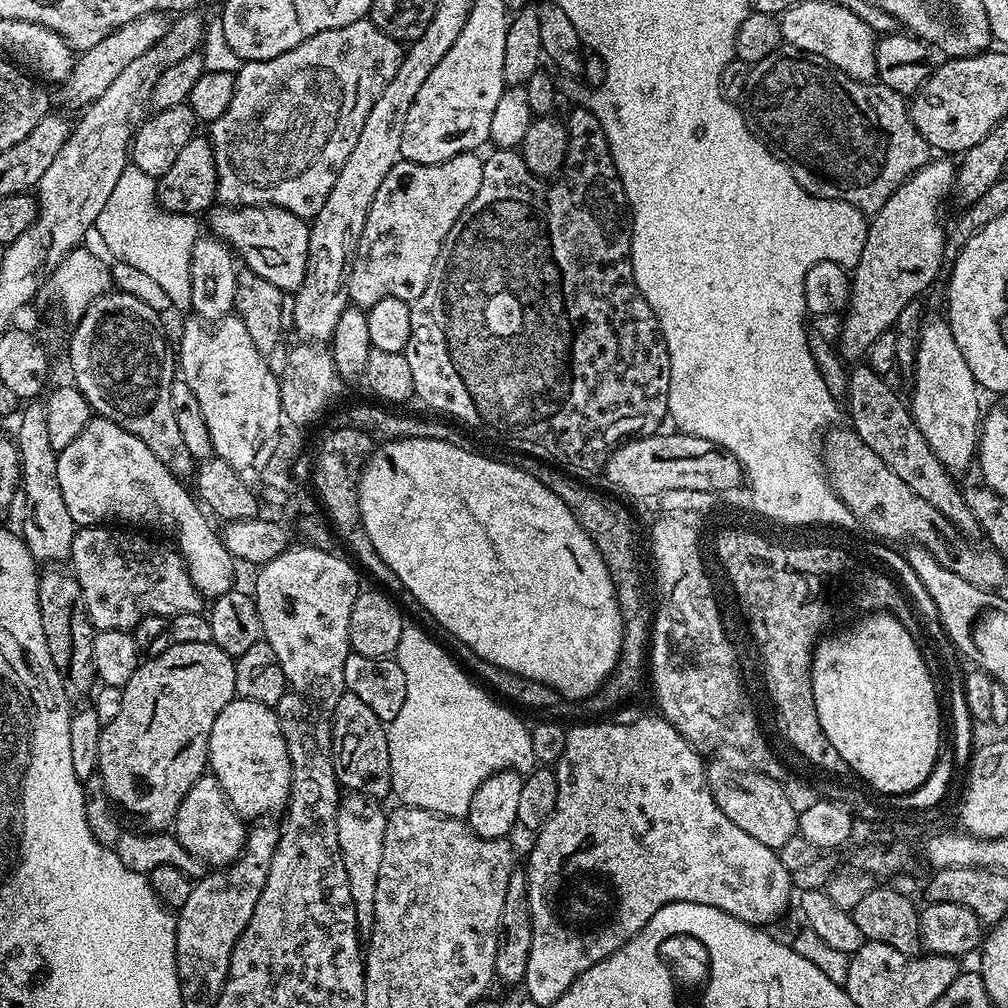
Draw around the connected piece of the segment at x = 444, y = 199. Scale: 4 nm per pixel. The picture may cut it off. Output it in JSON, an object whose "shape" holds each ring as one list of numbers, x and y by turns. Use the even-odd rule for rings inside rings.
{"shape":[[463,152,441,164,415,164,409,160,401,159,400,163,393,166,390,170,390,174,386,174,386,178,382,178,382,186,378,186,378,194,374,194,374,202,370,202,368,207,366,226,362,226,362,234,359,240,355,241,354,255,351,257,350,267,346,273,348,299,355,307,367,310,374,306,374,302,382,302,382,298,402,298,411,302,420,297,422,290,426,290,426,286,430,282,430,274,434,274,434,266,438,262,438,254,442,250,442,246,446,242,454,222,458,222,462,210,466,210,466,206,470,206,470,202,474,202,474,194,478,194,478,186,482,186,484,160,478,157,479,155,476,152]]}

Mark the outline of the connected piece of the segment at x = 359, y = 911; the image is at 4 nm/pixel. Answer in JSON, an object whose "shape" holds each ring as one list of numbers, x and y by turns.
{"shape":[[348,792,341,795,340,805,338,806,338,814,336,815,336,825,338,826,338,846,340,847,340,853,342,854,342,862,346,866,346,878,350,882,350,898,354,898,354,910,356,911,356,929,360,935,361,941,367,942,372,936,374,930,374,893,378,887,378,866,382,866,382,846,384,845,384,839,386,838,386,822,388,821,385,809,380,809,381,806,375,799,369,796,364,796,362,793]]}

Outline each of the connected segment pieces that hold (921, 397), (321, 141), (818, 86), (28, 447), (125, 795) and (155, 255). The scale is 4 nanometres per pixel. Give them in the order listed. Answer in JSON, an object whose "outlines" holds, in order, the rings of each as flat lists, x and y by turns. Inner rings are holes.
{"outlines":[[[928,318,920,325,914,370,916,381,912,384,910,411,918,430,922,430,922,438,926,438,938,462,949,472,966,471,971,464,973,467,980,447,982,392,974,374,970,374,970,366,966,366,966,358,962,358,962,350,958,350,958,342,954,342,947,319]],[[368,18,358,22,350,22,350,26,322,30,322,34,314,34,314,38,306,38,294,50,286,50,286,54,278,54,278,58,269,60,250,60,240,65,240,71,235,73,236,85,234,86,234,98,230,98,230,106,226,106,226,114,222,118,211,121,210,139,212,141,212,153,216,159,218,170,218,182,216,183,216,195,225,205,247,206,250,204,271,204,273,208,285,208,290,214,298,214,305,218,311,218,322,210,326,198,330,198,330,190,334,190,334,182,338,178,340,168,350,158,350,150,358,143,358,134,362,134,362,125,366,122,366,114,370,114,370,106,378,102,378,94,390,86,390,78,398,74,398,66,402,55,402,44,392,37,388,37,372,24]],[[791,46,776,48,772,54,768,54,762,61,751,65,747,71,748,77,744,80,744,104,742,103,742,108,746,113,746,119,752,131,792,171,798,186,802,186,807,192,814,194,818,198,823,200,845,200,850,202,850,206,854,206,862,213,875,214,886,200,898,190,898,186,902,186,902,182,909,180,930,159,930,149,926,138,922,138,922,134,912,121,909,101,900,93,890,90,882,83,850,78,842,70,838,70,830,62,823,60,822,57,803,52,801,48]],[[28,402,19,413,20,425,16,428,14,439,16,449,20,452,20,475,22,477,22,500,28,503,28,513,24,516,24,545,30,550,33,558,44,566,64,562,71,557,72,543,78,526,70,518,70,510,62,498,58,486,58,454,50,446,48,429,48,409,43,403],[64,560,64,561,60,561]],[[171,643,162,654,145,659,134,670,134,678,126,682,122,690,122,710,118,710,114,722,100,729,98,772,104,781,108,799,121,813,129,812,134,819,140,820,139,827,143,831,149,833,167,829,175,821,178,806,182,806,182,798,186,798,186,790,190,790,190,786,205,775,209,767,208,743,210,730,214,730,214,718,218,718,229,702,237,699,235,673,235,659,214,643]],[[135,166,124,168,122,178,118,178,106,206,102,206,102,214,98,214,95,226,117,261,142,270,166,290,175,311,187,313,192,307,190,258,202,228,196,225,196,216,164,211,156,198,157,183,157,177,146,174]]]}

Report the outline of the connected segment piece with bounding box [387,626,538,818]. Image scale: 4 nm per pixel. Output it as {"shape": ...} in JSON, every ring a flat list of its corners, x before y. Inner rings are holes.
{"shape":[[404,627,394,659,402,666,402,674,406,674,406,702,402,702,398,718,387,725,391,791,401,805,430,810,440,816,464,818,478,786,486,778,509,770,527,774,537,767,529,725,524,725,507,703,491,700,483,692,485,689,452,661,451,654,442,645,435,644,422,629]]}

